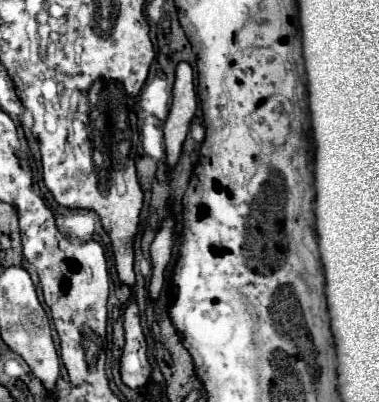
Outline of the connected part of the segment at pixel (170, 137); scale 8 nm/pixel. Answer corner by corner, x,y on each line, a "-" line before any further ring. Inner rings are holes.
180,62
176,68
176,82
174,82
174,92
172,92
170,114
164,124
168,166
174,166
178,162
182,142
188,134
194,112
196,112
196,90
194,90
192,68
188,62

